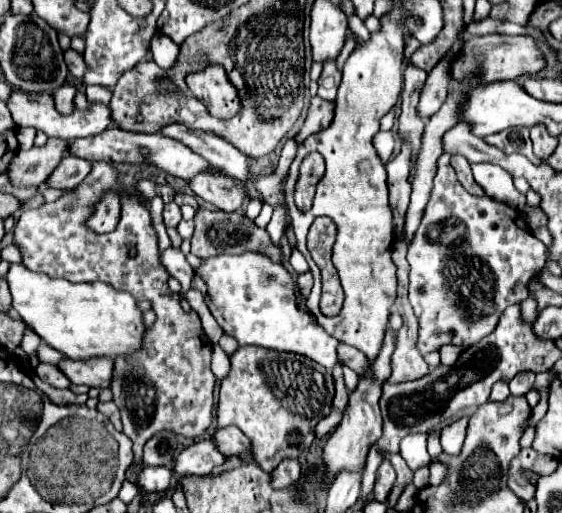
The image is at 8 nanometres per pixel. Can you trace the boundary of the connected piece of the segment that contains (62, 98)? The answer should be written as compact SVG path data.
M61 86L57 92L55 92L55 102L57 102L57 110L61 114L69 114L73 112L73 96L75 96L75 88L73 86Z

